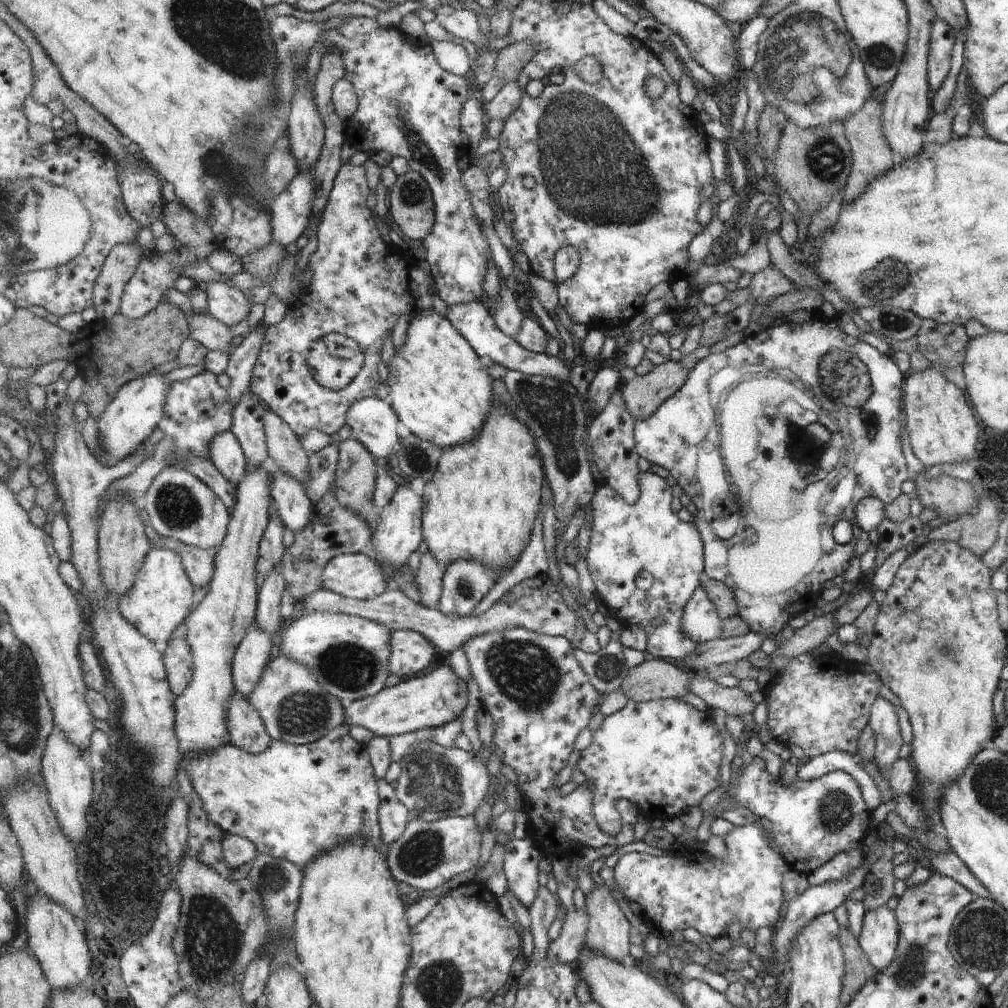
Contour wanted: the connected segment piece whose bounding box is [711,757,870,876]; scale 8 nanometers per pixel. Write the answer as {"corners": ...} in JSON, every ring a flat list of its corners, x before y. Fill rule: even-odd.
{"corners":[[753,757,749,764,738,774,735,784,729,783,728,788,730,791,728,792,728,789,726,789,721,794,717,806,711,812,716,815,721,810,725,810,727,802,729,802,729,804,741,806,745,810,749,809,749,812,755,815,757,820,765,818,771,824,771,836,773,836,773,842,779,848,778,854,787,864,787,869,789,871,795,870,797,875,805,874,807,876,815,869,819,870,824,862,831,860,839,852,847,852,847,850,856,847,860,848,860,844,868,832,867,824,869,824,870,811,864,803,857,782,841,770,825,773,821,778,810,781,802,781,796,777,791,784,783,786,778,783,776,778,765,771,763,759]]}

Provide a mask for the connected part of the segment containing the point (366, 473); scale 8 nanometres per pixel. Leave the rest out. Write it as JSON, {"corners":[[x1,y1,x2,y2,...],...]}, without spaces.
{"corners":[[348,438,339,443,340,463,336,472,335,496,341,502,341,506,351,508,353,512,359,512,361,518,367,520,371,526,371,532,375,532,379,515,375,514,375,502,373,502,373,492,375,492,375,480,379,475,379,468,375,465,374,454,365,448,358,440]]}

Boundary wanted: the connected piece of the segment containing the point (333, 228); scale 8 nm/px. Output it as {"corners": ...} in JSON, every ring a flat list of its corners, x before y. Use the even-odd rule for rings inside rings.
{"corners":[[345,163,341,165,338,172,335,173,333,178,332,191,328,195,327,206,325,212,321,217,318,229,318,250,315,251,308,260,308,266,313,270,312,282,303,287,299,292,298,297,286,310,286,314,281,322,268,326,267,334,263,346,260,348,257,366,255,366,253,373,253,380,251,383,251,390,260,396,265,405,276,412,286,423,296,432,297,438,305,438,311,430,319,430,325,434,335,436,343,426,347,424,347,412,353,404,357,404,359,400,367,397,376,397,379,390,381,380,376,375,376,366,381,362,381,348,385,342,385,336,389,336,395,330,395,320,401,314,411,313,411,319,419,316,421,312,433,312,433,296,437,295,437,284,433,275,427,274,421,266,417,266,417,257,414,253,400,253,400,248,391,243,383,242,379,228,377,228,377,220,375,220,374,210,367,208,367,196,370,193,370,184,367,182,367,170,365,170,365,163,361,166,353,166,353,164]]}

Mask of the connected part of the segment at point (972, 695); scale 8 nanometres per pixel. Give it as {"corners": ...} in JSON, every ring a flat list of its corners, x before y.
{"corners":[[933,540,933,542,923,541,918,545,917,549,909,553,905,560,899,565,895,571,893,580,885,589,885,596,880,604,878,604,877,616,873,624,873,630,870,634,869,644,867,644,866,664,871,666,872,672,875,673,880,682,889,688,901,702,901,707,907,713,909,724,913,738,911,739,910,757,913,760,913,771,915,773,916,782,919,786,914,790,914,796,922,798,923,810,930,814,932,818,932,830,940,829,939,816,936,814,935,808,939,804,939,798,943,796,943,786,955,782,965,768,969,764,969,760,985,746,990,745,991,740,996,734,995,720,993,720,992,698,1001,669,1005,666,1005,648,1007,644,1007,634,997,623,997,602,995,597,997,591,989,584,992,571,987,569,981,562,979,556,971,554,969,550,957,546,951,540]]}

